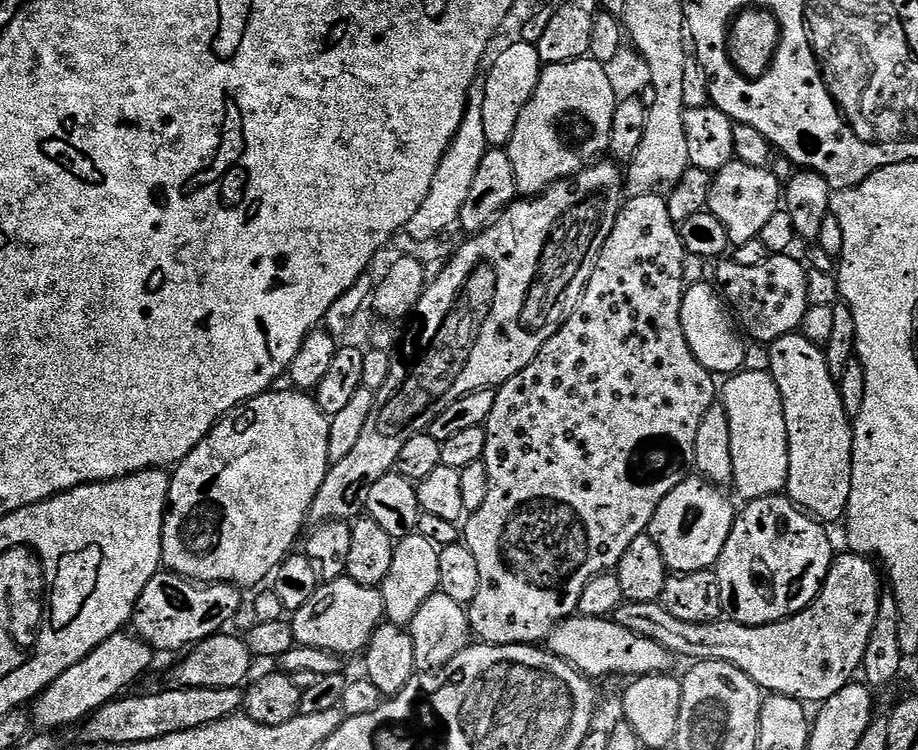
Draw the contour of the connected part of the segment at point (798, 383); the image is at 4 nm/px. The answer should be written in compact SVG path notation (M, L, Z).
M799 331L778 338L767 345L768 368L776 383L775 395L782 398L782 410L786 414L788 435L788 482L786 495L797 508L803 508L809 516L832 526L835 520L843 521L850 502L852 485L852 430L853 421L842 406L842 394L836 379L830 374L830 366L824 357L823 347L815 340L807 340Z

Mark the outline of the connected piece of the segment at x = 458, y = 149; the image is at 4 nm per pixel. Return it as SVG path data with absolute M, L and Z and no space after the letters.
M478 76L471 84L468 95L467 110L464 112L462 126L451 142L446 154L439 163L438 171L431 182L430 192L426 201L418 208L414 217L407 223L405 233L419 243L425 244L442 233L446 228L459 221L460 210L465 205L467 195L470 194L471 183L478 174L479 163L489 150L486 142L486 130L483 129L483 99L485 98L485 80Z

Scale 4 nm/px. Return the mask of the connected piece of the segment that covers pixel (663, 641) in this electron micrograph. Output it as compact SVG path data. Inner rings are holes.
M851 550L845 553L845 556L837 555L833 559L832 568L820 587L816 601L787 620L779 620L766 626L746 626L727 618L701 624L682 622L682 618L674 618L674 614L670 614L670 610L666 610L659 602L625 602L615 612L614 619L626 630L642 638L650 638L650 642L658 642L658 646L671 652L673 657L685 656L688 662L730 662L730 666L738 666L738 670L742 670L742 674L749 676L765 693L788 696L808 706L819 706L826 698L838 694L838 690L853 683L855 676L852 675L861 671L864 662L866 642L870 642L870 630L874 630L874 622L878 622L882 585L880 576L876 573L877 565L867 555Z

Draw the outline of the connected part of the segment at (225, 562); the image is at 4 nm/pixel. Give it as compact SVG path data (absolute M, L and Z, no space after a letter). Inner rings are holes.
M269 390L261 396L250 398L234 410L230 410L208 431L206 438L186 459L175 465L168 485L168 510L164 513L164 529L162 530L162 561L167 571L174 572L185 580L194 580L197 584L235 584L241 590L255 589L275 573L276 567L284 561L293 551L292 548L301 539L300 531L304 528L304 520L309 519L312 503L326 478L330 467L328 455L330 454L330 419L324 411L317 406L315 399L304 390L287 390L276 392Z

